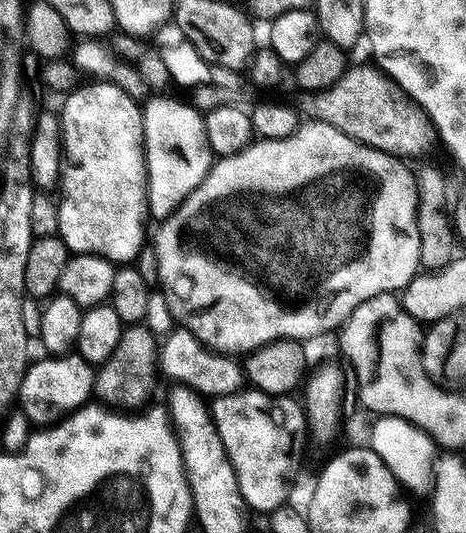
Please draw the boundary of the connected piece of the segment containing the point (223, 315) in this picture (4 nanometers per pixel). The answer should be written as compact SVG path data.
M314 120L304 121L289 136L255 140L233 156L212 161L205 180L201 180L194 192L174 213L162 219L158 226L159 231L153 239L159 269L158 285L162 293L169 296L176 323L182 324L199 342L210 350L218 350L220 354L246 356L252 350L282 338L308 340L326 330L338 331L353 308L357 308L357 304L365 304L365 300L373 296L403 291L421 270L417 236L417 188L412 167L404 159L394 158L377 148L361 144L353 140L353 136L345 136L345 132L333 128L333 124Z

